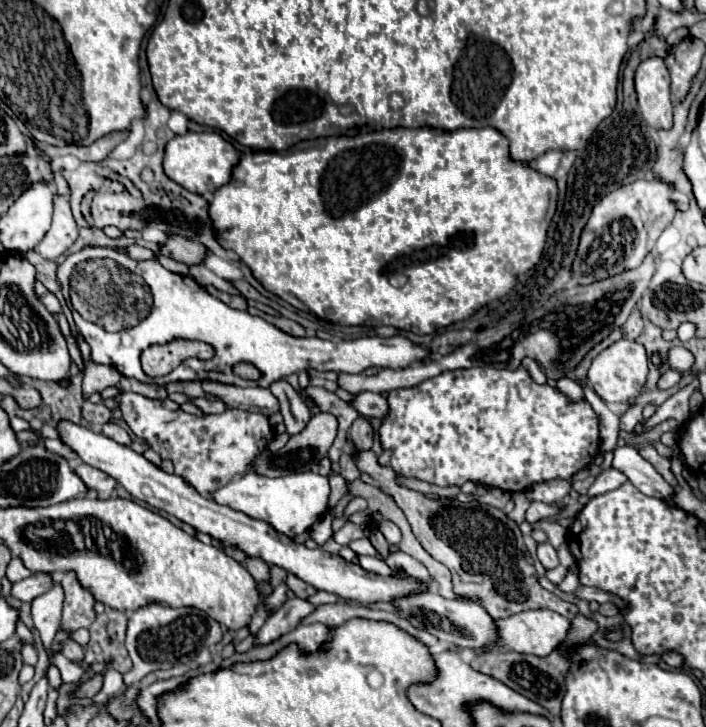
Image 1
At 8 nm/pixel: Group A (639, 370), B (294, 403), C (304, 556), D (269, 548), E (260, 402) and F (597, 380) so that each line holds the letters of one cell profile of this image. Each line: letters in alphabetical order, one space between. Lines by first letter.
A F
B
C D
E

